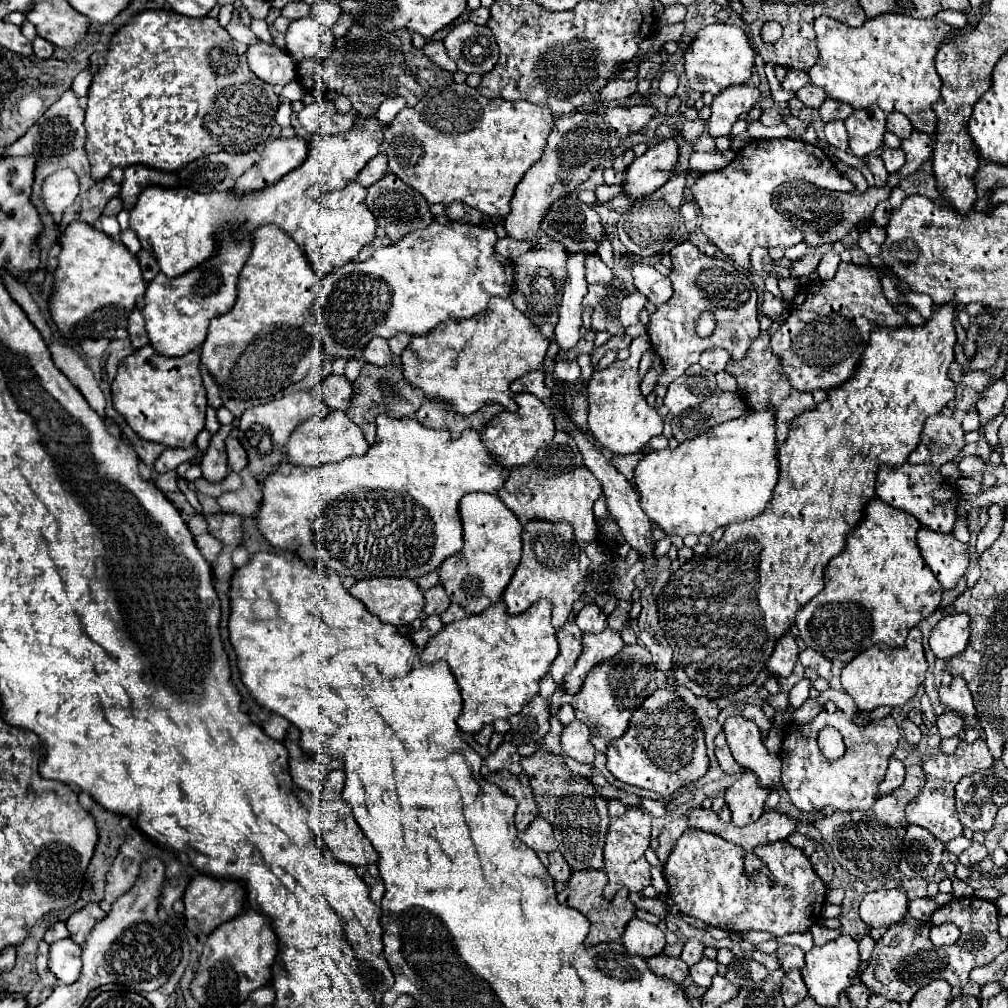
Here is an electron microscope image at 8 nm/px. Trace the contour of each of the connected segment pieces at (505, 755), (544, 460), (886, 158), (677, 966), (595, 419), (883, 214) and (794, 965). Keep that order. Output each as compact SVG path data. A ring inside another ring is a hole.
M504 741L494 753L490 753L490 755L486 757L486 765L488 765L490 771L506 769L506 771L510 771L512 775L520 775L520 773L522 773L520 759L522 759L522 757L520 757L516 745Z
M556 431L552 443L536 453L536 457L520 467L512 467L506 483L496 493L506 507L526 525L532 519L550 523L570 523L580 547L598 539L598 523L594 519L594 503L602 495L598 479L584 467L582 455L574 439L566 431Z
M884 147L880 157L882 157L882 161L884 161L884 165L886 165L886 171L888 171L888 173L898 171L898 169L904 165L904 159L906 159L902 149L890 149L890 147Z
M656 955L656 957L650 957L648 961L648 967L652 973L660 975L660 977L666 977L674 983L682 983L688 975L688 965L682 961L682 959L674 959L674 957L668 957L668 955Z
M646 335L632 339L630 357L626 361L614 361L610 367L594 371L588 381L588 429L598 445L608 449L612 455L640 453L652 437L662 435L662 417L640 393L638 361L648 349L652 349L652 345Z
M882 201L882 203L878 203L876 209L874 209L874 213L872 213L874 223L880 225L880 227L884 227L884 225L888 223L888 219L890 219L890 211L892 211L890 201Z
M780 945L776 951L776 957L782 965L784 971L792 971L792 969L802 969L804 967L804 951L800 947L794 945Z

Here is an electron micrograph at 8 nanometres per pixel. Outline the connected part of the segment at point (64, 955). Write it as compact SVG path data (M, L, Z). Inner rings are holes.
M60 939L50 945L50 971L62 983L74 983L80 977L82 947L72 939Z

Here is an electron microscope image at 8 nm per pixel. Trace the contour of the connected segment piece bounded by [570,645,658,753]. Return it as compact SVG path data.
M624 645L624 649L618 651L612 659L598 663L586 675L582 689L576 695L572 695L570 703L574 707L576 719L588 725L590 743L596 747L596 751L604 753L612 739L624 735L632 711L636 711L636 707L642 705L644 697L658 689L654 673L656 667L648 649L644 649L642 645Z

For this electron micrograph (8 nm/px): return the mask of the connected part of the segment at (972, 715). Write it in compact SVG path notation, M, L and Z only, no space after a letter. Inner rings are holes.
M954 677L948 687L940 687L940 703L944 703L950 711L960 713L962 719L964 719L964 725L976 729L980 739L986 737L986 733L980 727L980 721L976 717L976 709L974 709L974 703L972 703L972 693L968 691L964 679Z

